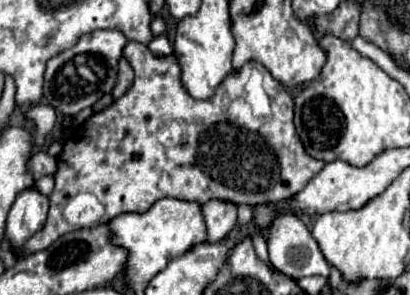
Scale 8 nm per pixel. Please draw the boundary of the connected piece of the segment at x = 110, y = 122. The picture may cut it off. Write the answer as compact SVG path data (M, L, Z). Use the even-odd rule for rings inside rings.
M128 41L128 45L124 47L124 57L130 61L136 73L134 85L128 89L128 93L122 99L114 101L104 111L94 113L92 121L88 119L84 125L80 125L74 137L64 143L64 149L62 149L64 155L58 157L56 187L54 187L54 193L50 195L48 221L44 229L40 229L32 239L26 241L24 255L48 249L48 245L52 245L52 241L56 241L62 235L62 209L68 199L84 191L98 195L98 201L106 209L102 217L102 221L106 223L112 217L126 211L144 213L160 197L196 201L198 205L204 205L204 201L210 201L210 199L220 199L234 205L278 203L286 197L296 195L300 189L304 189L304 185L324 167L322 161L312 159L304 151L296 135L296 129L292 123L294 99L290 97L286 88L276 83L268 70L259 63L251 61L242 67L240 73L230 73L230 77L224 79L224 85L216 89L212 99L196 101L182 89L180 65L174 55L154 57L146 45ZM172 119L176 119L184 127L184 131L176 145L166 147L160 143L158 133L160 133L160 127Z

